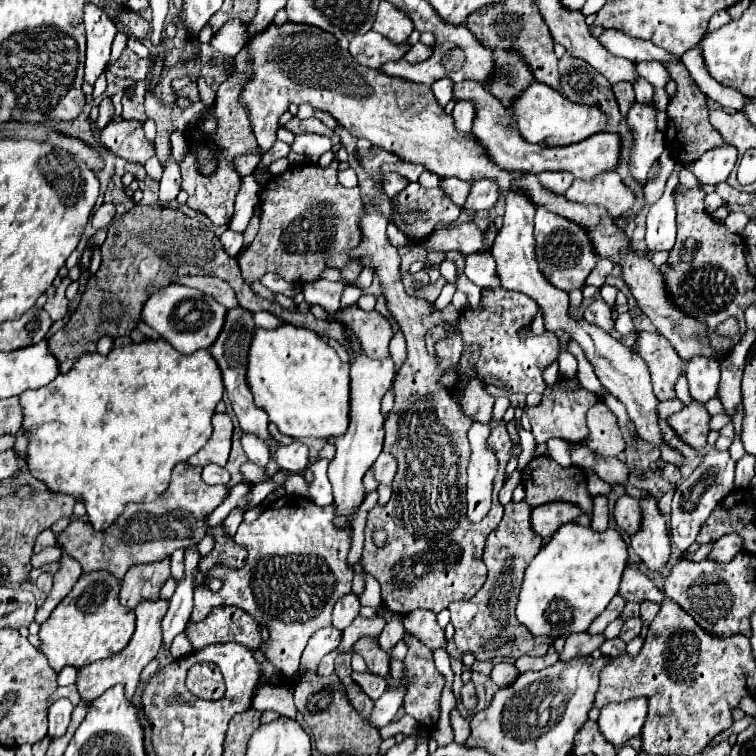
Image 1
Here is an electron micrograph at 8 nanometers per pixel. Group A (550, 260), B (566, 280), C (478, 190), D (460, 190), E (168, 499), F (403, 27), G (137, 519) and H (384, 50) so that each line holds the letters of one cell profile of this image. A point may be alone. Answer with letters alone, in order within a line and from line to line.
A B
C
D
E G
F
H

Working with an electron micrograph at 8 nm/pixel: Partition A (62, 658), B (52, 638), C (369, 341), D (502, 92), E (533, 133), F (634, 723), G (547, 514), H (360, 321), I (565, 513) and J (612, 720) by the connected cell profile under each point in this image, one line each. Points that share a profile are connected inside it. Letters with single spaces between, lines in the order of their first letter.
A B
C H
D
E
F J
G I

